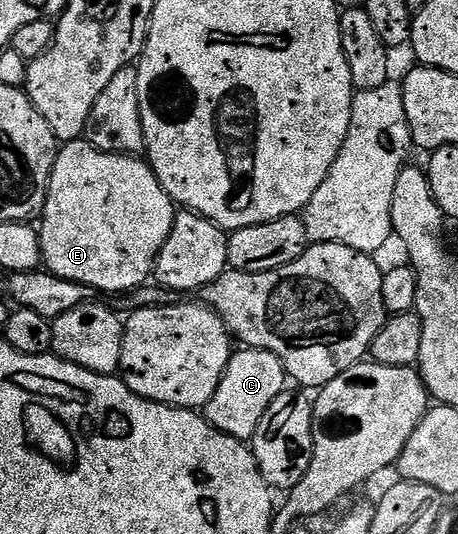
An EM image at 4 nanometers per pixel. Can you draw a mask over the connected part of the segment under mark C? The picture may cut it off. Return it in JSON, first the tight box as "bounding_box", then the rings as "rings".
{"bounding_box":[204,348,288,443],"rings":[[[260,348],[235,349],[216,392],[212,392],[212,400],[204,407],[204,417],[220,432],[249,443],[256,436],[256,428],[260,428],[260,420],[264,420],[264,412],[272,408],[272,400],[287,389],[286,382],[288,375],[280,356]]]}

